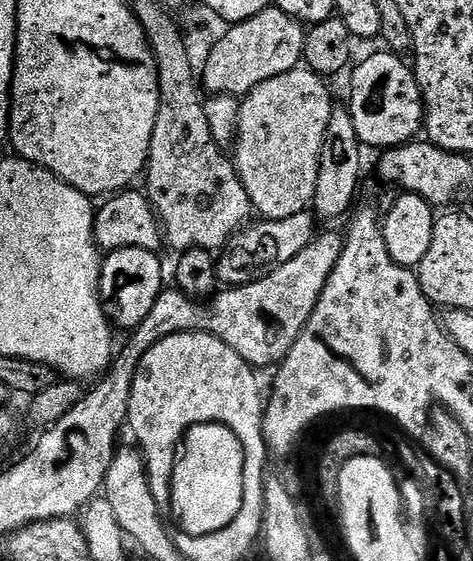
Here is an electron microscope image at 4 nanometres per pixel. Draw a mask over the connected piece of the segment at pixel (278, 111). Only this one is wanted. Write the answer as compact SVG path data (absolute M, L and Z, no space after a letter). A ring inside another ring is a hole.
M301 66L299 68L295 68L294 70L290 70L286 74L278 74L278 78L270 78L266 82L262 82L262 86L258 86L252 92L248 93L247 96L243 97L242 103L240 105L240 121L238 122L238 134L236 135L236 143L234 145L234 153L236 152L236 156L234 155L234 163L236 166L236 172L238 173L238 175L240 175L240 181L242 182L242 186L246 190L246 194L250 198L253 209L255 209L257 213L261 212L259 215L265 220L281 220L282 218L290 218L294 214L302 214L303 212L309 211L309 209L313 207L313 200L315 198L315 186L317 185L318 181L319 155L322 154L323 139L326 138L326 128L330 123L330 116L334 107L334 101L332 101L333 93L330 91L330 88L330 93L328 93L328 88L324 84L327 84L325 77L319 76L318 73L312 71L312 69L307 66Z

